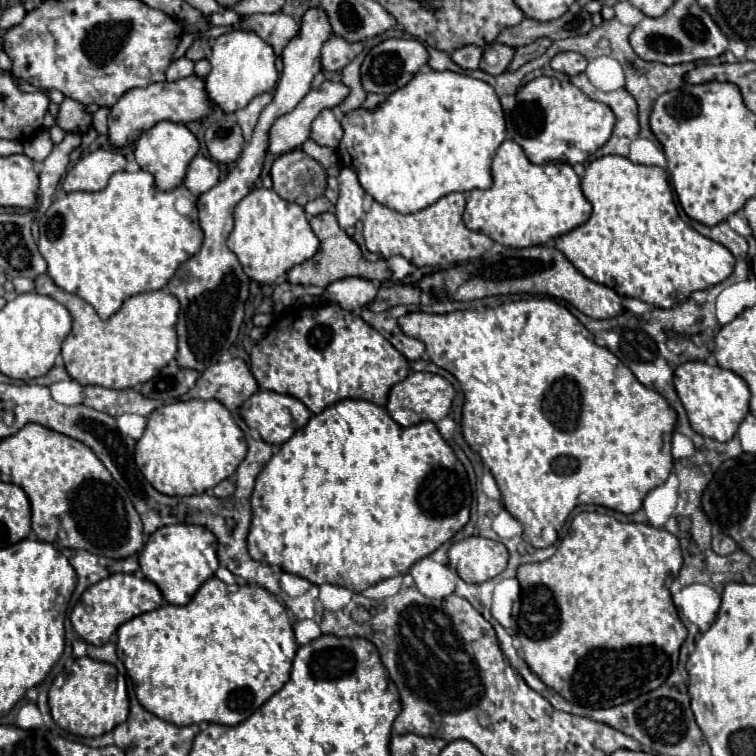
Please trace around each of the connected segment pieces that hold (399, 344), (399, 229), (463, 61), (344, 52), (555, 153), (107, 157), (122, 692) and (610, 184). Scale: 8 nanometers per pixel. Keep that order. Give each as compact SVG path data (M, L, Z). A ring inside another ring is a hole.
M394 330L394 332L392 332L390 344L392 344L400 354L404 354L408 360L418 360L418 358L424 354L424 344L422 344L420 340L416 340L416 338L406 336L406 334L400 332L400 330Z
M460 192L442 196L432 206L418 210L416 214L400 214L388 206L372 202L372 208L364 214L364 240L366 248L380 258L404 256L414 266L448 266L452 262L466 262L480 258L492 248L492 240L482 232L472 232L462 222L466 198Z
M468 44L464 48L458 48L456 52L450 54L452 60L462 66L462 68L478 68L480 66L480 60L482 60L482 48L476 46L476 44Z
M332 36L324 48L322 48L322 66L326 70L340 70L346 64L350 64L360 52L364 44L362 42L348 42L340 36Z
M540 76L522 86L516 92L514 110L506 112L506 134L520 144L532 164L584 162L606 144L612 128L614 112L606 104L588 98L570 80L556 76Z
M94 150L90 154L84 154L66 172L62 188L66 192L74 192L74 190L98 192L106 188L112 174L122 172L124 168L126 168L126 158L122 154L112 150Z
M76 658L68 670L62 686L52 686L48 704L54 722L78 736L102 736L116 724L128 719L130 702L127 695L126 679L112 664L98 662L92 658ZM116 716L116 720L114 720Z
M604 156L586 166L582 192L592 204L590 220L556 238L554 246L564 252L564 256L568 256L568 260L586 278L610 286L620 296L638 298L658 308L672 308L676 302L684 302L692 292L716 286L732 274L732 252L722 244L702 236L680 218L664 168L634 164L624 156Z

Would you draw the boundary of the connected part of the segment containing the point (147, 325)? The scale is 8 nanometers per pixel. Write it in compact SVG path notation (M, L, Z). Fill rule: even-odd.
M46 274L38 276L34 284L38 294L54 298L66 306L72 316L72 332L62 344L62 358L68 374L82 386L98 384L104 388L132 388L148 382L160 368L176 358L176 320L180 304L166 290L130 296L108 322L102 322L88 302L76 294L64 292Z

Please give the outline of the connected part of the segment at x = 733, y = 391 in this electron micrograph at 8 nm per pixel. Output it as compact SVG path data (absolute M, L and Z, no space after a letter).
M700 360L684 362L674 370L674 386L686 408L694 432L714 438L718 442L728 442L738 430L744 416L748 414L748 402L750 402L748 384L732 370L710 366Z

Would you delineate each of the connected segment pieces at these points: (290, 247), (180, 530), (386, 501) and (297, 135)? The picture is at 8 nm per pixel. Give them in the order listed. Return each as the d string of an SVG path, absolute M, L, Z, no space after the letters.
M254 188L234 210L234 230L228 236L228 248L238 256L244 272L260 284L272 284L292 266L310 260L318 246L320 242L308 224L304 208L280 198L272 188Z
M172 524L172 526L162 526L156 530L146 546L140 552L140 570L142 574L154 582L162 596L170 604L188 604L196 590L214 576L218 568L218 558L216 558L216 536L206 530L204 526L194 526L194 524Z
M342 400L334 406L328 406L324 412L314 414L304 428L296 430L296 434L280 446L280 450L270 458L270 462L258 474L252 492L252 526L248 532L248 550L254 560L302 576L316 586L328 582L328 584L344 586L352 592L362 592L380 580L406 574L416 560L430 556L440 544L448 542L468 522L470 502L472 502L472 490L468 486L464 466L454 456L452 448L444 442L434 422L420 422L416 426L402 428L386 414L382 406L376 406L366 400Z
M322 82L320 88L310 90L302 102L288 114L280 116L270 132L268 132L268 154L280 156L284 152L292 152L300 148L310 136L312 120L324 110L338 106L344 96L348 96L348 88L340 82Z

